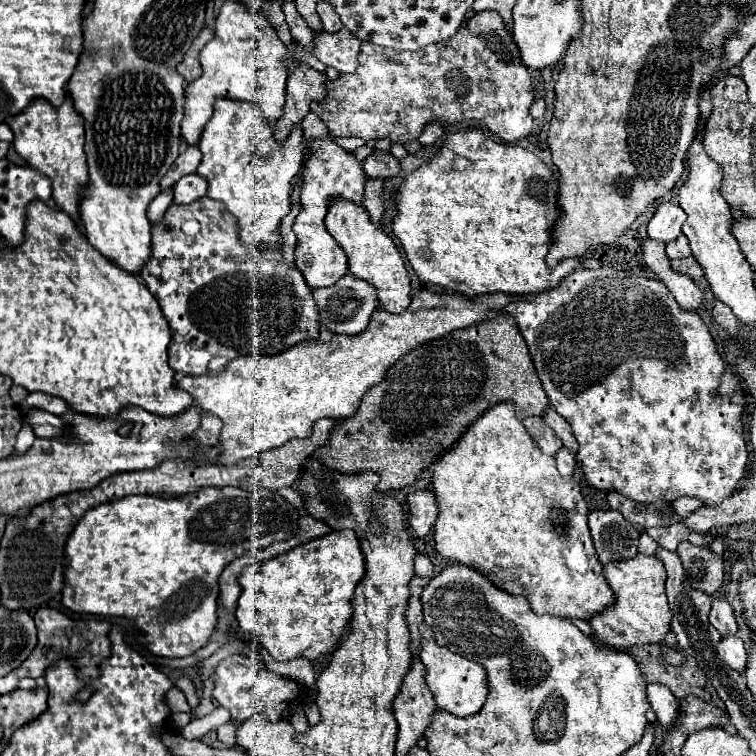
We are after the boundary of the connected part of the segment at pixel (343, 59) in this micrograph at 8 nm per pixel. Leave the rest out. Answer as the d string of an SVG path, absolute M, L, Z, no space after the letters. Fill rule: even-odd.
M348 29L338 33L320 33L314 37L314 55L326 65L350 73L358 67L360 45L362 41Z

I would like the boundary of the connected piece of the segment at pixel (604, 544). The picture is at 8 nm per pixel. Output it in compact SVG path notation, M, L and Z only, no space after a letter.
M594 509L588 515L588 527L602 565L636 557L638 529L628 523L620 511Z

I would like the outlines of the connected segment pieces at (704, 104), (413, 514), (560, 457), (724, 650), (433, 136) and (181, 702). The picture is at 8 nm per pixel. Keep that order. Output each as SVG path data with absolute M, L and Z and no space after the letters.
M712 81L706 85L706 91L702 93L702 97L700 97L700 129L704 127L704 121L708 119L708 115L710 115L710 109L712 109L712 103L710 103L710 93L708 93L708 87L712 85Z
M414 491L408 495L408 523L416 537L426 537L438 519L438 505L434 495L424 491Z
M564 445L560 447L560 453L556 453L556 465L558 465L558 471L562 475L572 475L574 471L574 453Z
M726 635L726 637L722 637L716 649L718 649L718 655L732 669L744 673L744 669L746 669L746 649L744 649L744 641L738 635Z
M432 121L432 123L428 123L424 127L424 131L422 131L422 135L420 135L418 141L422 145L434 145L440 137L442 137L442 123L440 121Z
M174 687L174 689L170 689L170 691L166 693L166 703L168 703L168 707L172 709L172 713L178 713L178 711L192 711L190 703L186 701L184 693L182 693L178 687Z

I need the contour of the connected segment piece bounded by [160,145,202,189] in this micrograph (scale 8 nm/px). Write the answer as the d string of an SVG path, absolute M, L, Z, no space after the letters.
M184 147L184 151L178 155L178 159L174 161L174 165L170 167L170 171L164 175L164 179L160 181L160 187L166 189L166 187L172 187L180 177L188 175L188 173L196 173L198 165L202 161L202 153L196 147Z

